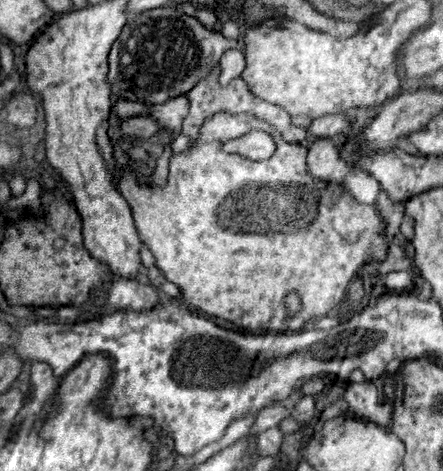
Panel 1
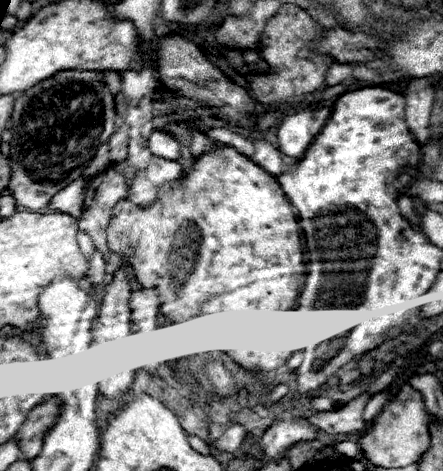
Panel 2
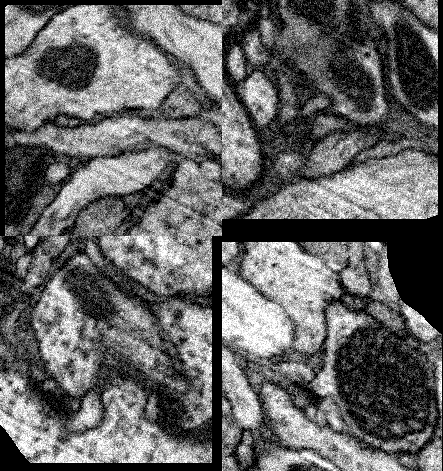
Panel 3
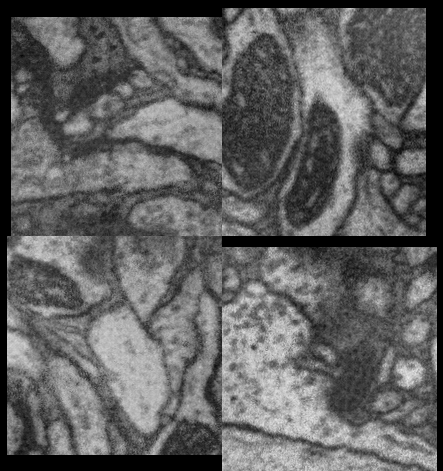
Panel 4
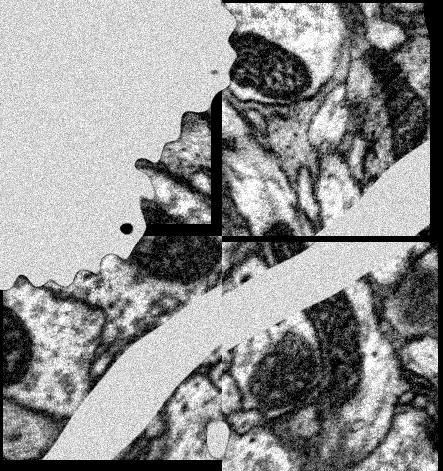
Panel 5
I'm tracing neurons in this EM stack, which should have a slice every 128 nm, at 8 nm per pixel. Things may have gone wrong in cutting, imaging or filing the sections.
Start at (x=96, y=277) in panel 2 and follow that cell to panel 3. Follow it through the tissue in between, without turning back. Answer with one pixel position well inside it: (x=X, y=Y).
(x=301, y=373)

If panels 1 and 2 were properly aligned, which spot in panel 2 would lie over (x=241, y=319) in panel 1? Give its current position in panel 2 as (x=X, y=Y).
(x=294, y=258)

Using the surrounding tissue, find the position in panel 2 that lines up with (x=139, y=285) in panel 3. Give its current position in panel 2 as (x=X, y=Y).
(x=305, y=255)

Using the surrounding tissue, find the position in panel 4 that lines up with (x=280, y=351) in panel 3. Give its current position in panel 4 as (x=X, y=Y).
(x=132, y=393)

